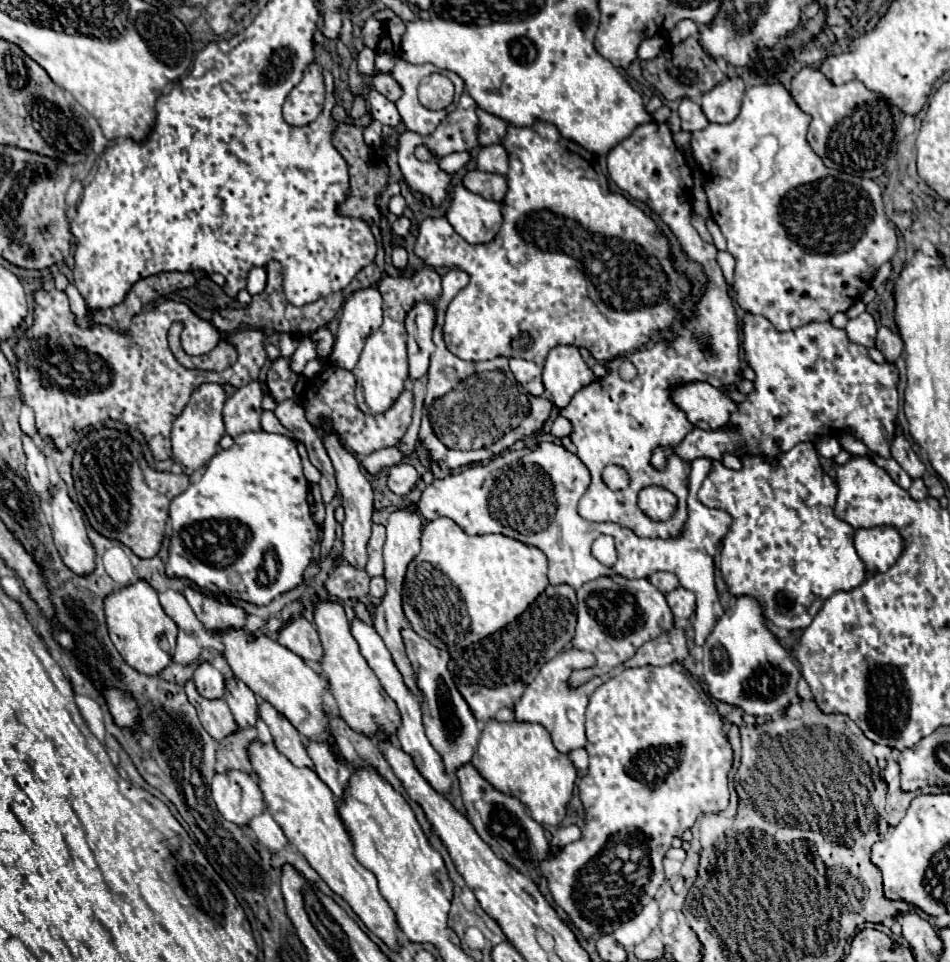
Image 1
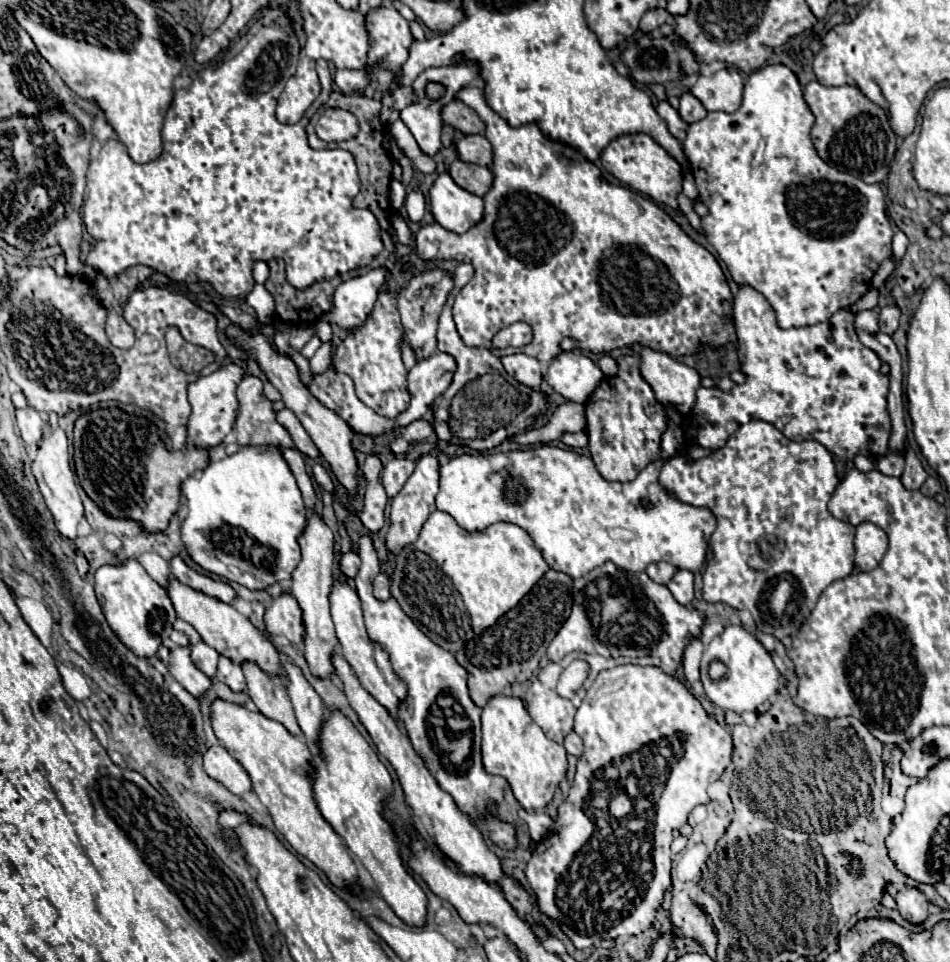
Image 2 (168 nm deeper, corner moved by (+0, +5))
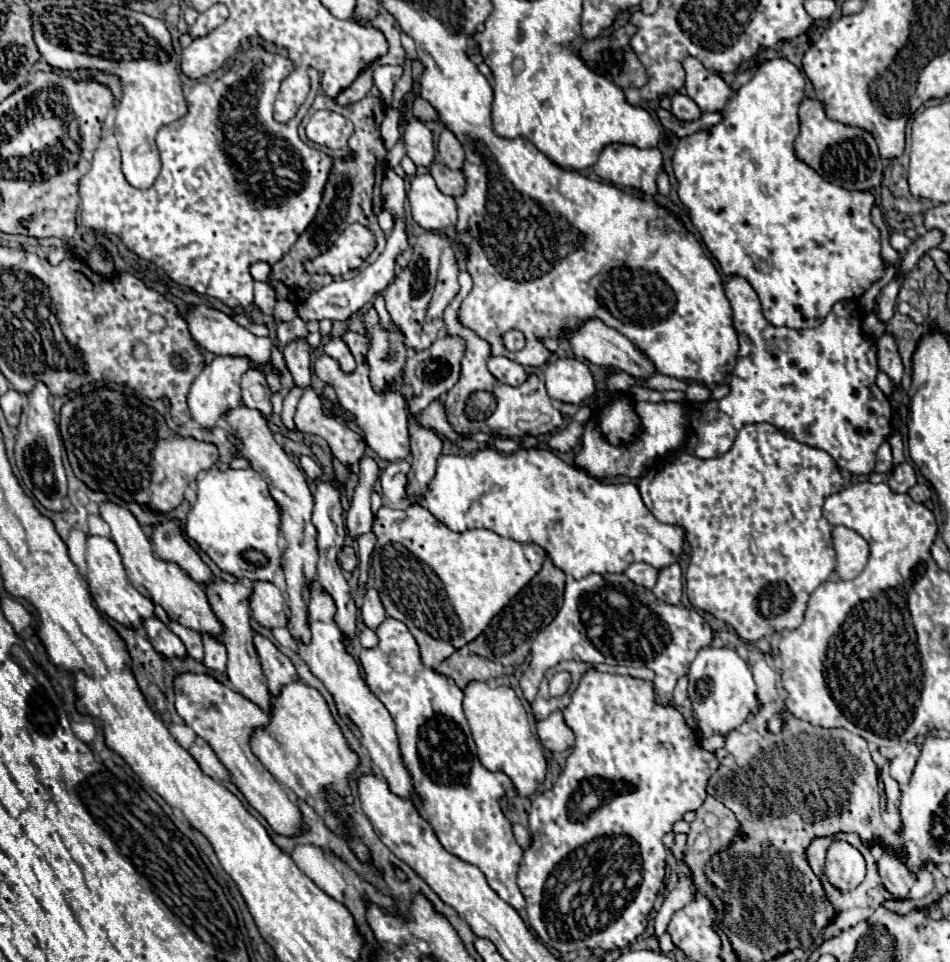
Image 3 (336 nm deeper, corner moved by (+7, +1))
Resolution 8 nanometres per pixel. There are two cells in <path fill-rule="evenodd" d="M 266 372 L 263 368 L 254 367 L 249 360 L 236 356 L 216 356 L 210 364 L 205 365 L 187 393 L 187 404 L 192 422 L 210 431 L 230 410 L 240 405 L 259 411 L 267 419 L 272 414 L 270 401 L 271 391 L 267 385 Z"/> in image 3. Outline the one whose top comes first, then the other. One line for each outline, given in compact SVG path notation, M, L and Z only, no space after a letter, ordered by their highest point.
M216 356L210 364L205 365L195 380L191 383L187 393L187 404L192 422L210 431L230 410L239 408L241 403L240 381L243 374L252 368L252 362L236 356Z
M252 367L243 374L240 381L242 406L259 411L267 419L272 414L271 391L267 385L263 368Z

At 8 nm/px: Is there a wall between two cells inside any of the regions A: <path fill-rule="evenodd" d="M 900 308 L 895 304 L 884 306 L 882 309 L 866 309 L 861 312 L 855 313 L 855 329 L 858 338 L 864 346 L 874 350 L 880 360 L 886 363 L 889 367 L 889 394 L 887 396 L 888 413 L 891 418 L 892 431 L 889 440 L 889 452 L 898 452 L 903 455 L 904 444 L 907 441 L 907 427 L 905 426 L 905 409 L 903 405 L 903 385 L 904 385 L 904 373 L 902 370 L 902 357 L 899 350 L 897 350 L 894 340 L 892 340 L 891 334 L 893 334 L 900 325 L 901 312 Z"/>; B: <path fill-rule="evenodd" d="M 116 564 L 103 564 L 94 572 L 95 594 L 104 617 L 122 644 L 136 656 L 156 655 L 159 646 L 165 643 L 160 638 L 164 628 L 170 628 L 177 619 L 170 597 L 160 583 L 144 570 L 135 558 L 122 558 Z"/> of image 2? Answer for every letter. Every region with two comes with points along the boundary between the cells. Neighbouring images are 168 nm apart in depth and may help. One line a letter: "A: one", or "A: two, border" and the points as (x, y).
A: two, border (879, 309), (878, 326), (882, 331), (890, 335)
B: one

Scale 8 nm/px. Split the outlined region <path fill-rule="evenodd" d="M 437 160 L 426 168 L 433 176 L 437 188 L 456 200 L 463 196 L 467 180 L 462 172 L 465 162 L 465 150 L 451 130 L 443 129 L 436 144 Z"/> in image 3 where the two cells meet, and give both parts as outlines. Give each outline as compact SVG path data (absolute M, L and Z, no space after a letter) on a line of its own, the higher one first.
M443 129L436 144L437 160L453 170L462 170L465 162L465 150L451 130Z
M439 160L433 161L430 167L426 168L428 174L433 176L437 188L449 196L453 196L456 200L463 196L466 190L467 180L462 170L453 170L440 163Z

